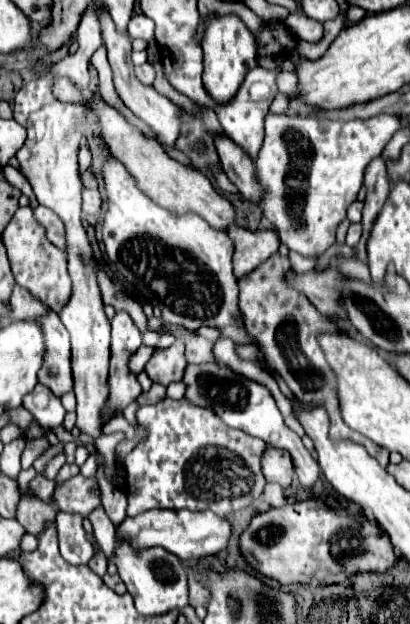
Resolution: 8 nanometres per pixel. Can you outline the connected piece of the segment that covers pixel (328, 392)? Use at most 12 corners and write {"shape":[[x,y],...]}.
{"shape":[[286,256],[242,276],[248,338],[330,438],[388,452],[352,432],[316,334],[336,330],[284,280]]}

